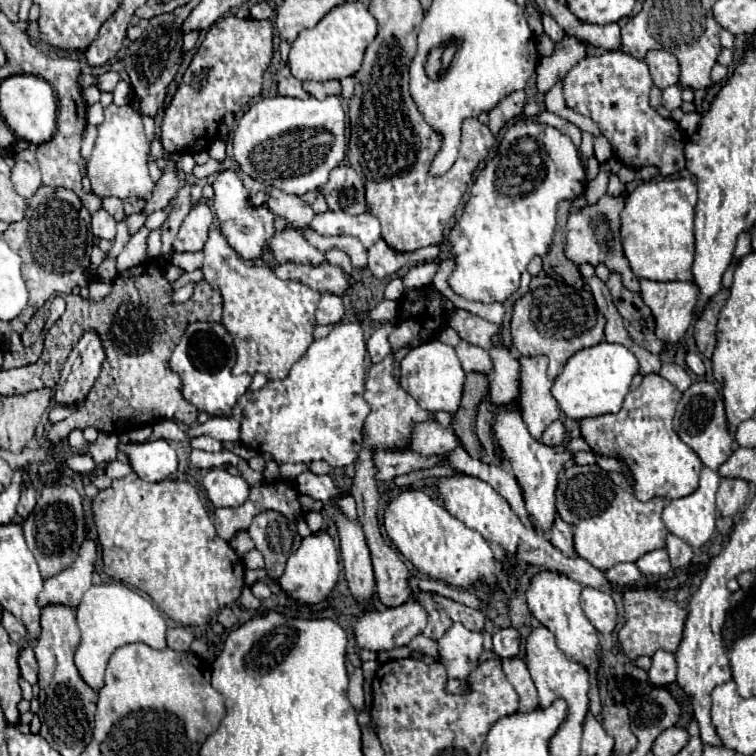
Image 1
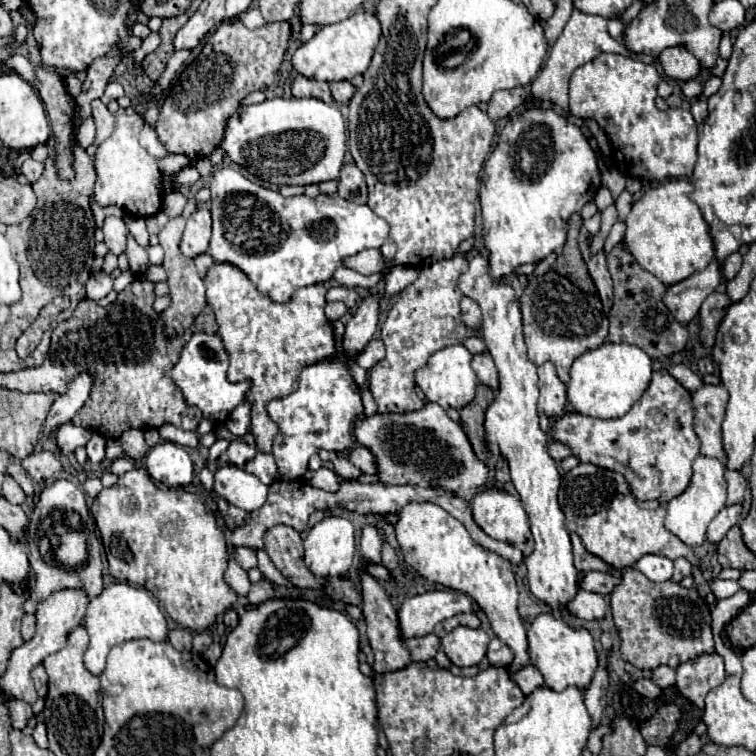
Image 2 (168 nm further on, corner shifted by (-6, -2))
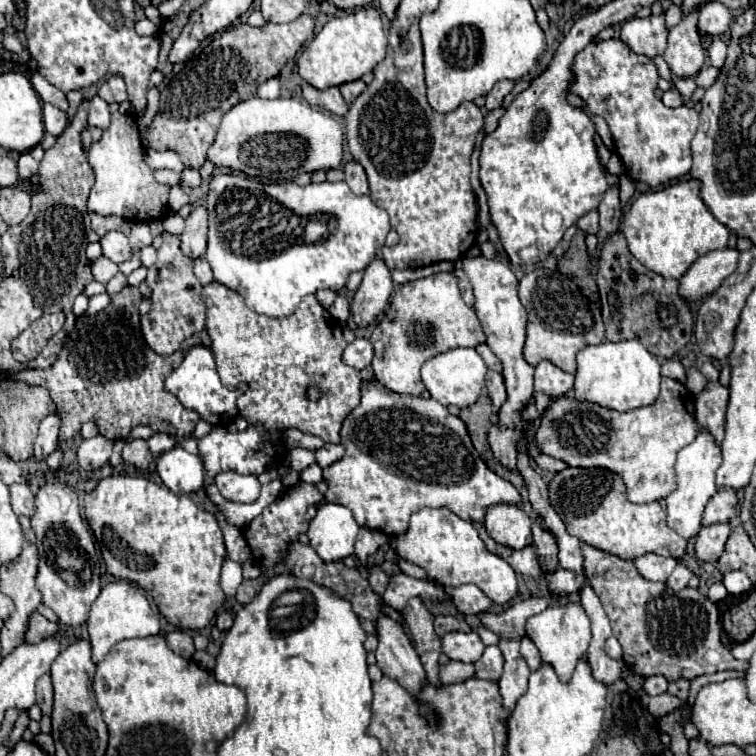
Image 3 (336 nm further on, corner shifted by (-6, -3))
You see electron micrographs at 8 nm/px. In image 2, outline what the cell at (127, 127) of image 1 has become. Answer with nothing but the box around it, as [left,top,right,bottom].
[94,108,162,218]

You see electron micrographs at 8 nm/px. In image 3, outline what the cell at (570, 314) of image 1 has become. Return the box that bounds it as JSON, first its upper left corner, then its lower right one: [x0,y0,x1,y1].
[518,269,604,373]

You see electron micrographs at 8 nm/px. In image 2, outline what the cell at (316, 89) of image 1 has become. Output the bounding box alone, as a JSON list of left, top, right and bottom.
[330,82,356,104]

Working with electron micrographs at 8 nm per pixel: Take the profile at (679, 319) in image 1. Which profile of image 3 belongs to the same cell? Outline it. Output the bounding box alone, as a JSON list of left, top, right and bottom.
[678,249,738,301]

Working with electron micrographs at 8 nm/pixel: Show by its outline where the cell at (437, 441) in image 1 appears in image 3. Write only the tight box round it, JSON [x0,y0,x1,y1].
[324,381,522,537]

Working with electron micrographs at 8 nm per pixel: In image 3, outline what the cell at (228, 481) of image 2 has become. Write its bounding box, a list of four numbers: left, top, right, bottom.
[214,471,260,503]

